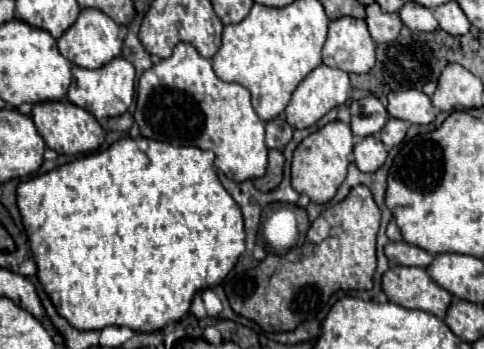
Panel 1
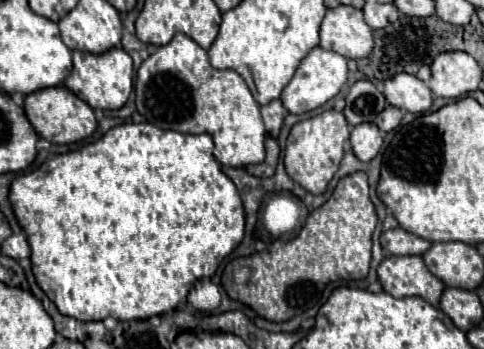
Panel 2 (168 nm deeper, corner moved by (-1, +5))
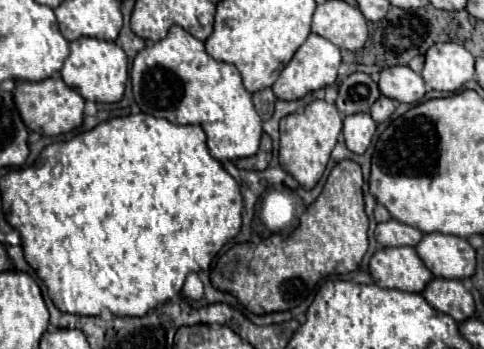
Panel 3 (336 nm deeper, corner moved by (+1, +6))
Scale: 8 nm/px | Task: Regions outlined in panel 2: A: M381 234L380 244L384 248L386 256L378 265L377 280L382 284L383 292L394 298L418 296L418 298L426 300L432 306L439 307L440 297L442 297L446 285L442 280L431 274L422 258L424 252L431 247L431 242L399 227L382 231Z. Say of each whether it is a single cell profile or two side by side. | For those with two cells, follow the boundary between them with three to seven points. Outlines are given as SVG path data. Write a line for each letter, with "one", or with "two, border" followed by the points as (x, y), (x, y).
A: two, border (386, 254), (404, 255), (421, 256)

